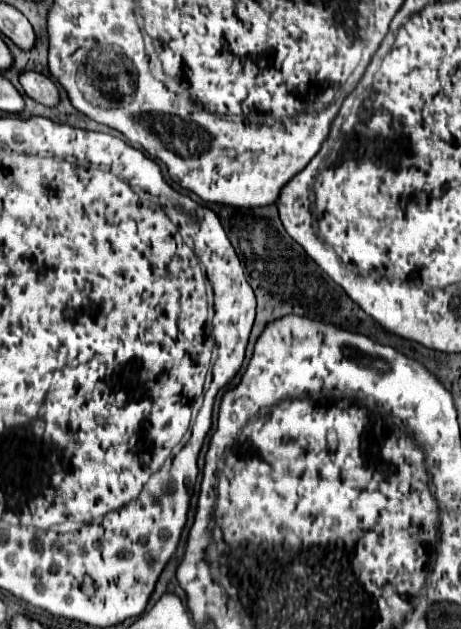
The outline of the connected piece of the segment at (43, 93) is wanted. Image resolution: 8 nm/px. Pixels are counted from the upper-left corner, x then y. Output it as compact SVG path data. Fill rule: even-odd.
M22 71L18 81L20 81L22 89L26 91L26 95L32 97L34 101L48 105L48 107L58 103L58 89L56 89L54 81L48 79L46 75L40 75L36 71Z

